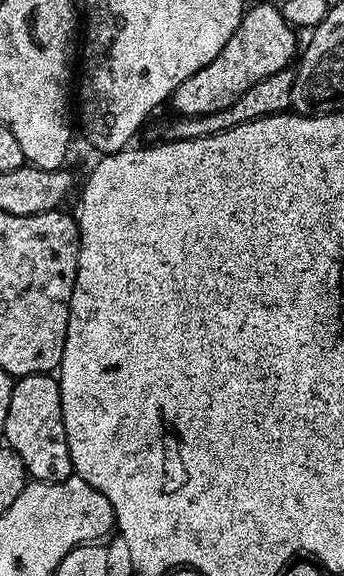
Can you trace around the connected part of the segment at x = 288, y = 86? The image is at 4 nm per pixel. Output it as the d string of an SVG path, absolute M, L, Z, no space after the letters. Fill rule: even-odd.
M285 68L260 82L256 82L256 86L252 86L247 92L240 94L240 98L236 98L236 102L232 102L232 106L228 106L216 114L204 114L203 116L180 116L174 114L171 115L171 120L155 119L153 122L145 125L144 136L147 136L147 141L150 142L195 140L196 138L204 138L212 134L220 134L224 130L234 128L238 124L259 120L265 116L281 116L291 111L293 81L294 68Z

